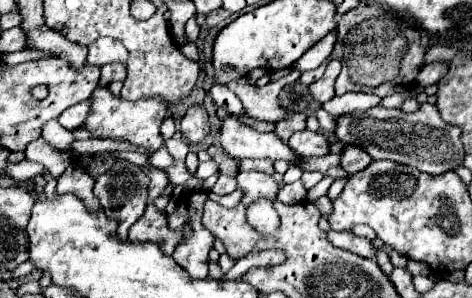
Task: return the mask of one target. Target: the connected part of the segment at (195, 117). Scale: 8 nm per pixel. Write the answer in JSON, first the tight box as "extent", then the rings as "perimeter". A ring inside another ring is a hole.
{"extent":[180,105,210,143],"perimeter":[[[202,105],[190,107],[186,115],[182,117],[180,131],[186,137],[188,143],[200,143],[204,137],[210,133],[210,123],[208,123],[208,113],[204,111]]]}

